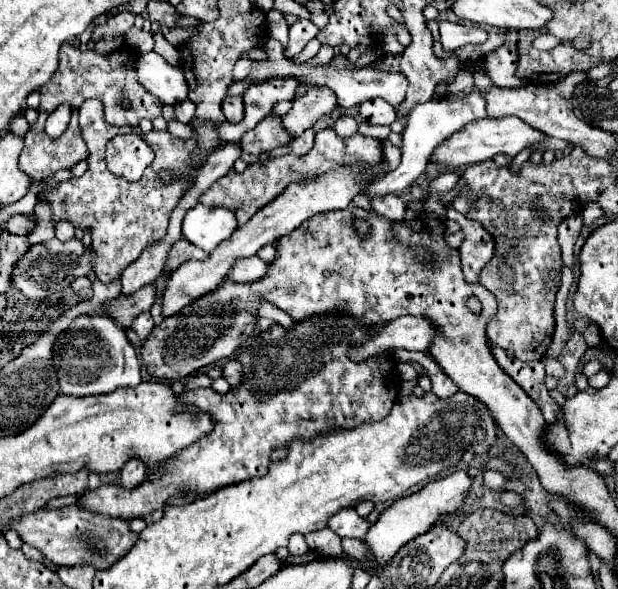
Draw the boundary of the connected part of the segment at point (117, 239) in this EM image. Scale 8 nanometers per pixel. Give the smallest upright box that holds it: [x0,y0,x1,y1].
[39,100,195,284]

